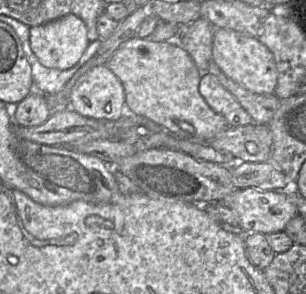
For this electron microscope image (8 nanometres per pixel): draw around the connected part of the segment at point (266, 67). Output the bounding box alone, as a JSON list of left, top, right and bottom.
[212,28,278,94]

